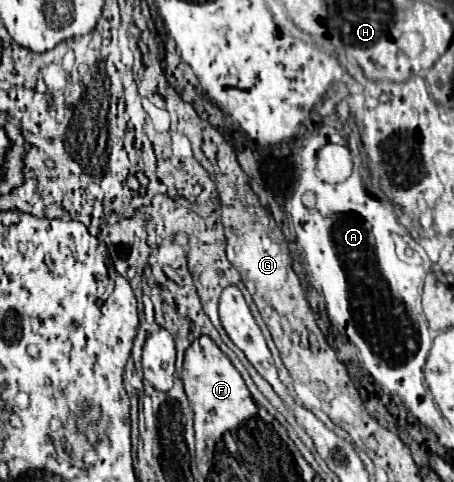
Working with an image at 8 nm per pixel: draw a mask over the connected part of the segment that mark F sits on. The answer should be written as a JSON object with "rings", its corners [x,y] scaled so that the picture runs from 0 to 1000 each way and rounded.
{"rings":[[[441,697],[410,726],[401,793],[427,851],[432,950],[467,950],[467,942],[476,942],[476,925],[485,925],[485,909],[493,909],[493,900],[520,900],[520,892],[529,892],[537,876],[555,876],[555,867],[573,867],[573,876],[604,884],[604,867],[577,842],[564,842],[524,768],[458,697]]]}

